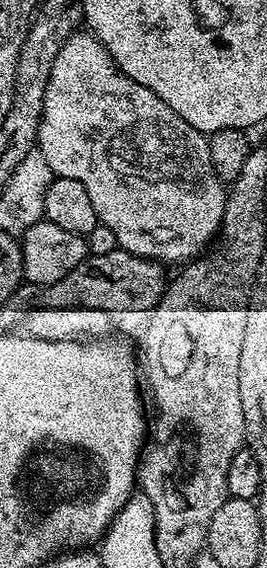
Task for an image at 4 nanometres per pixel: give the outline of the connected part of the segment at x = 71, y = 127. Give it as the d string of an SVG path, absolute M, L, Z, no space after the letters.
M76 30L53 58L53 70L45 86L37 151L49 162L49 170L56 177L73 178L73 182L85 186L89 198L93 198L100 225L115 235L119 243L116 245L124 252L170 266L178 260L196 259L204 251L202 248L220 235L228 189L217 170L213 170L208 137L189 126L181 114L169 110L153 90L126 76L90 31Z

